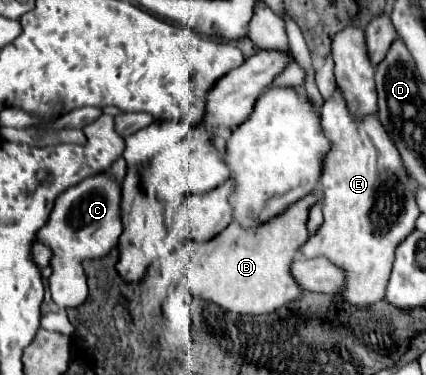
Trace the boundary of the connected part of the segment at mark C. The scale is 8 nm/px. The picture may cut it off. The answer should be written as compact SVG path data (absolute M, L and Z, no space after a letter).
M107 173L87 177L57 197L47 225L37 233L37 241L47 245L53 253L49 289L61 311L67 307L77 307L87 299L87 279L81 261L103 257L117 245L117 239L123 231L119 219L119 201L121 187Z

